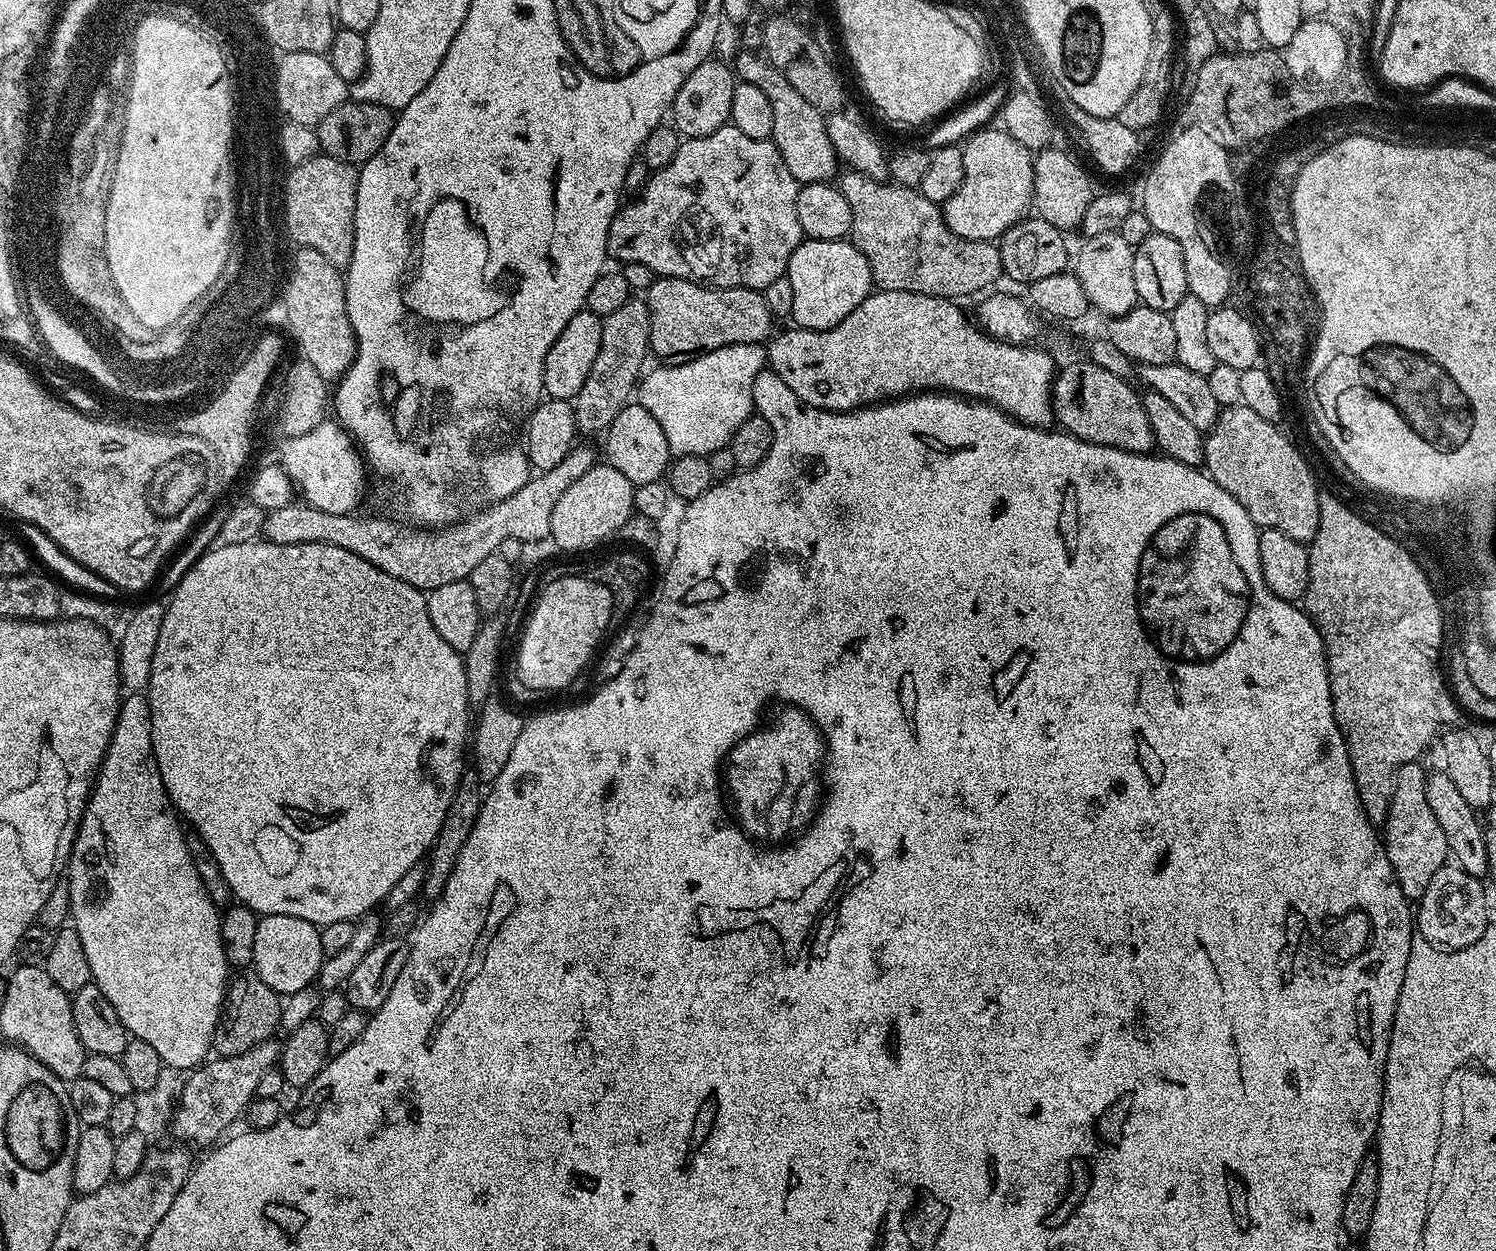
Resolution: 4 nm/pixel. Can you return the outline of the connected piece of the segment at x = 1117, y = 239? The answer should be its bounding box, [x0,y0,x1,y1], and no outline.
[1074,232,1138,318]

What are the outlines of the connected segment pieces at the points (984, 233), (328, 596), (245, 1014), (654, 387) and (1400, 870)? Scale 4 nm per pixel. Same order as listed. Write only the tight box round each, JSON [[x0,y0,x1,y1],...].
[[942,126,1034,241],[146,538,470,926],[212,970,280,1056],[634,343,766,457],[1382,762,1450,902]]

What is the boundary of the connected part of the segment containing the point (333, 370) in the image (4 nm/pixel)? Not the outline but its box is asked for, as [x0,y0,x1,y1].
[282,250,356,382]

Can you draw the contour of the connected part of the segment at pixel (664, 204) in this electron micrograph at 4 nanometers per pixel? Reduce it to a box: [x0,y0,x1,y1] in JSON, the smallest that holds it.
[608,126,805,290]

